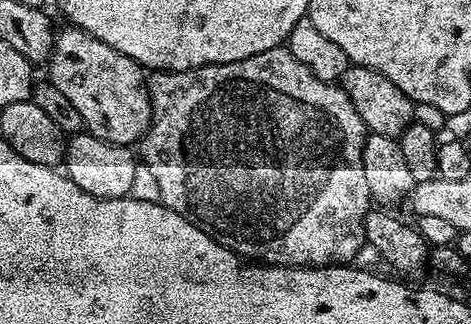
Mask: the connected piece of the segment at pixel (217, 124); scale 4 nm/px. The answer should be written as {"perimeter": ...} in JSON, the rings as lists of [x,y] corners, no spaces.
{"perimeter":[[[280,46],[265,50],[261,54],[253,54],[249,58],[241,58],[237,62],[229,62],[228,64],[210,64],[209,66],[201,66],[193,70],[181,70],[180,72],[152,71],[147,76],[147,93],[151,99],[151,124],[147,127],[147,132],[143,135],[141,141],[141,149],[143,148],[141,163],[147,166],[150,173],[157,178],[157,183],[160,187],[160,201],[166,208],[173,210],[177,214],[181,214],[181,218],[185,218],[190,224],[197,226],[205,234],[209,234],[209,238],[221,242],[229,250],[233,250],[237,255],[251,262],[262,262],[266,265],[280,264],[282,268],[326,268],[328,266],[343,266],[348,262],[354,261],[357,250],[361,250],[361,246],[365,242],[363,237],[363,219],[366,217],[367,212],[373,208],[373,201],[369,194],[369,185],[367,185],[365,179],[365,166],[361,166],[363,144],[367,141],[369,133],[366,124],[364,124],[361,118],[361,114],[357,114],[357,110],[353,106],[351,99],[348,98],[338,83],[317,78],[313,74],[313,70],[309,70],[309,66],[301,66],[301,62],[297,62],[297,58],[293,58],[293,54],[286,46]]]}

